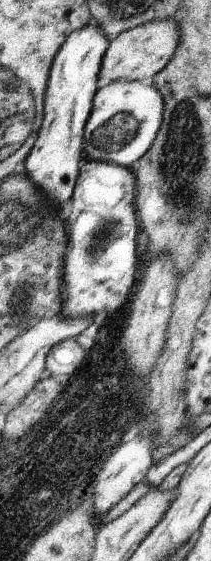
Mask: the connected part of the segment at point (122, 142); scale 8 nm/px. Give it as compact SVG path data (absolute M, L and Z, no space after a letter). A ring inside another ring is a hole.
M120 80L103 84L96 96L94 113L87 127L86 158L131 168L155 146L164 118L163 93L154 83Z

